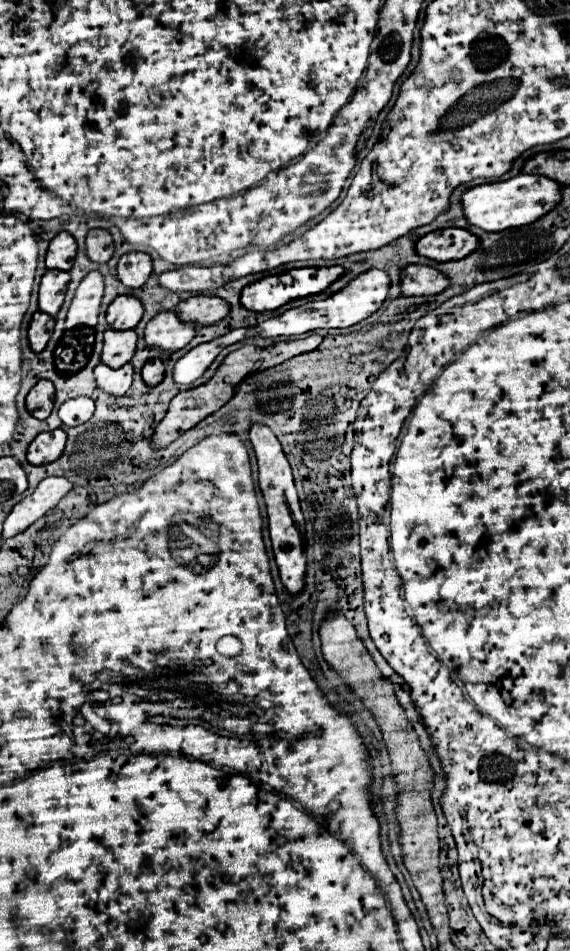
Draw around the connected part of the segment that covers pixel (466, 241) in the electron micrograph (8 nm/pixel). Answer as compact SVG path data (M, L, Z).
M442 228L422 236L416 242L416 250L420 256L426 256L436 262L462 260L480 248L478 236L470 230L462 228Z

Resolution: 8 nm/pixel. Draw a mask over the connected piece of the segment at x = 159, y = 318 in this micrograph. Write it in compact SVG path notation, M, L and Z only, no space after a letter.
M174 310L158 312L146 326L146 344L162 352L176 352L196 336L196 324L184 322Z

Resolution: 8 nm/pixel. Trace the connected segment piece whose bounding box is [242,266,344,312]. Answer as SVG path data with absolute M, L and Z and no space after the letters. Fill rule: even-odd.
M330 266L330 268L298 268L298 270L290 270L290 272L282 274L282 278L280 276L266 276L262 280L256 280L256 282L248 284L242 290L242 306L244 308L250 308L254 312L276 310L276 308L284 306L290 300L324 292L342 274L344 274L344 268L342 266Z

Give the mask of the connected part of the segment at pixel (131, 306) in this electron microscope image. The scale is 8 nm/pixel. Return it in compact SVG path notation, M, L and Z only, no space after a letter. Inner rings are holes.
M118 296L106 312L106 320L112 328L126 330L136 328L136 324L142 320L144 306L136 296Z

